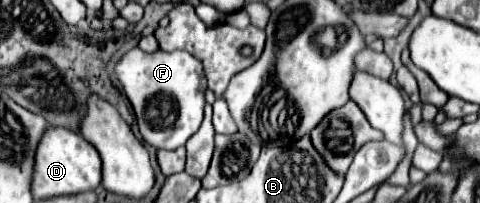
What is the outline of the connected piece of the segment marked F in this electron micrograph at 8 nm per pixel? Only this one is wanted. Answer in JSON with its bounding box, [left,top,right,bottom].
[115,47,207,149]

